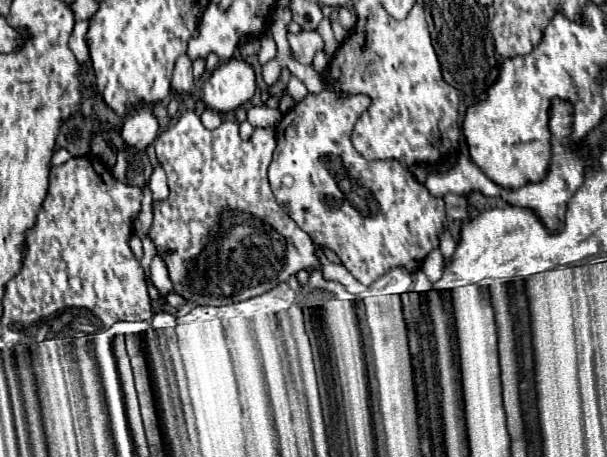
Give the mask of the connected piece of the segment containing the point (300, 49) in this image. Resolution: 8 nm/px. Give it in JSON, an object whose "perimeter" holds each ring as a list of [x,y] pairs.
{"perimeter":[[[300,31],[296,35],[288,35],[288,41],[294,57],[304,65],[310,65],[314,59],[314,53],[324,49],[324,41],[318,31]]]}

